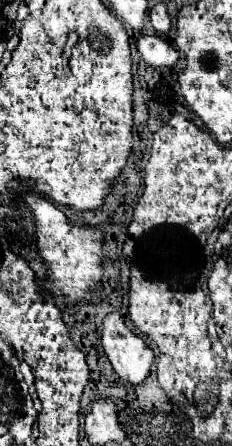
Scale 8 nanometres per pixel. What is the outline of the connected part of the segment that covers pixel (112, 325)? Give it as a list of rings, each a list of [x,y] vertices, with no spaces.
[[[112,312],[104,318],[104,334],[102,334],[102,346],[104,352],[116,370],[116,374],[134,386],[142,384],[154,364],[154,352],[146,346],[144,338],[130,330],[124,324],[124,318],[120,312]]]

